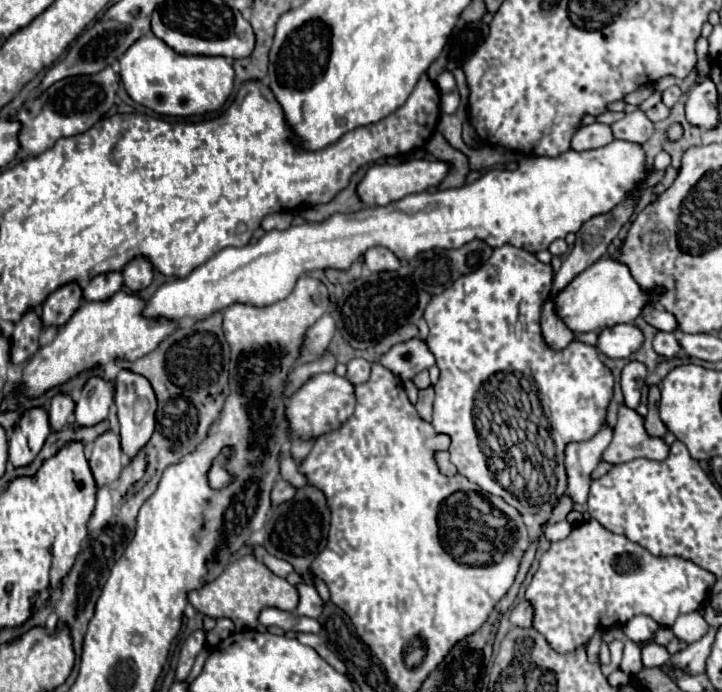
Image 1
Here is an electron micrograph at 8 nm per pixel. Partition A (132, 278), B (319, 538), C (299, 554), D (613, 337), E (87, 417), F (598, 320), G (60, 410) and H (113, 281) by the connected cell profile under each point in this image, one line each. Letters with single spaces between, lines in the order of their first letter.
A
B C
D
E
F
G
H

